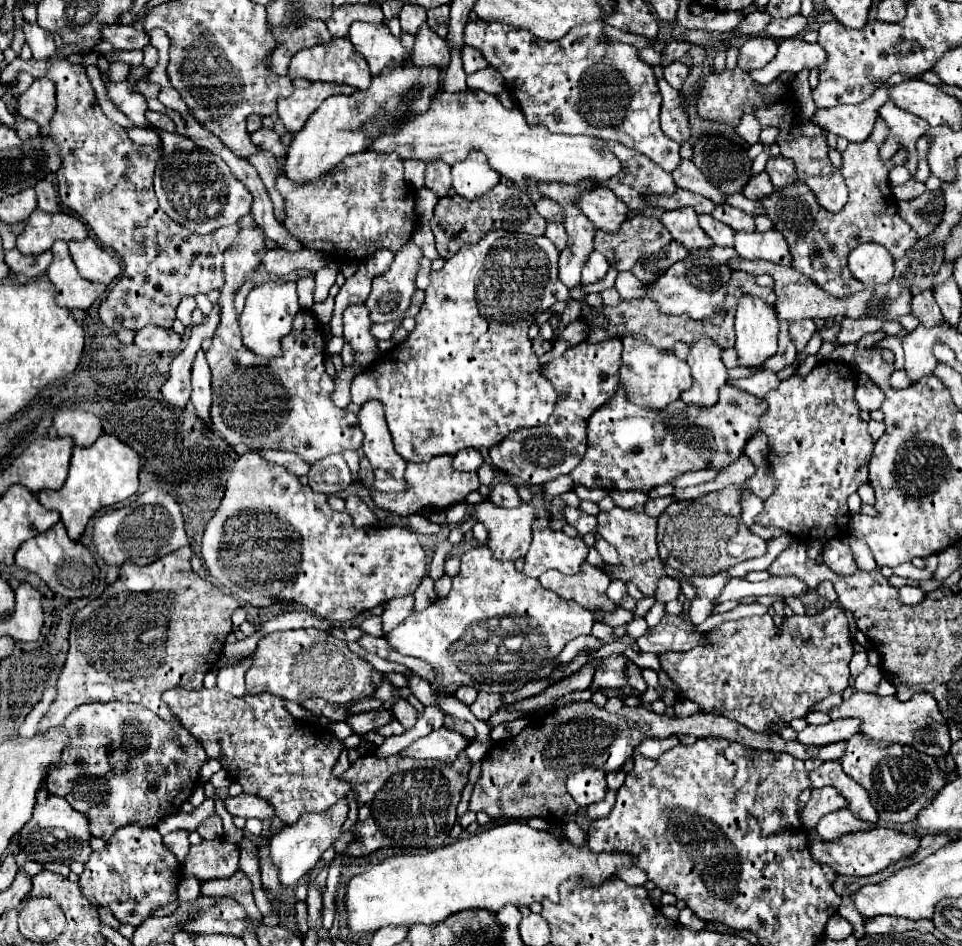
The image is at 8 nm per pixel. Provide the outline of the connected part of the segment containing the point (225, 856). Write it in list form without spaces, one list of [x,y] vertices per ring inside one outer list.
[[[217,837],[191,845],[189,855],[183,861],[183,871],[199,881],[227,879],[239,869],[239,847]]]

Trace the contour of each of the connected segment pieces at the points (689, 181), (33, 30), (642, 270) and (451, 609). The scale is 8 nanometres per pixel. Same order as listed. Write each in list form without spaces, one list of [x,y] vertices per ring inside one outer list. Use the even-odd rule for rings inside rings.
[[[683,159],[679,163],[679,167],[673,171],[673,179],[675,179],[675,185],[681,187],[681,189],[689,189],[689,191],[695,191],[695,193],[701,193],[703,197],[707,199],[713,199],[713,203],[723,203],[725,195],[719,193],[707,177],[701,175],[701,171],[693,165],[693,161],[689,159]]]
[[[29,23],[23,25],[23,31],[35,59],[49,59],[57,51],[53,43],[53,33],[41,29],[39,25],[29,25]]]
[[[671,241],[667,247],[663,247],[663,251],[659,253],[647,253],[647,255],[641,255],[639,261],[633,265],[631,273],[645,285],[651,285],[655,283],[673,263],[681,261],[687,257],[687,249],[681,245],[681,243],[675,243]]]
[[[485,543],[469,549],[461,557],[461,569],[453,577],[453,587],[447,597],[435,599],[423,611],[413,611],[405,621],[401,621],[395,629],[391,629],[385,635],[385,639],[391,643],[395,651],[427,661],[435,669],[437,697],[449,697],[461,685],[475,687],[477,691],[493,689],[491,693],[503,695],[503,693],[513,693],[525,687],[527,683],[539,681],[545,675],[549,675],[563,647],[571,639],[591,633],[593,623],[595,621],[589,609],[581,607],[575,601],[561,599],[553,591],[543,589],[537,579],[527,577],[523,571],[517,571],[513,561],[495,559]],[[507,631],[511,631],[511,637],[503,637],[503,633]]]

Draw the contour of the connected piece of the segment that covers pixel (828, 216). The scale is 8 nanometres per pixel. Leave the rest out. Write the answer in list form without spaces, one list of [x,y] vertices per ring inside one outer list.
[[[879,117],[869,139],[861,143],[849,143],[843,151],[841,175],[845,179],[845,185],[849,187],[849,201],[845,203],[843,211],[831,213],[823,209],[817,203],[815,193],[809,189],[809,185],[799,179],[791,185],[775,187],[771,195],[759,199],[765,215],[773,221],[773,229],[787,239],[791,251],[791,267],[803,271],[803,275],[807,275],[831,295],[853,295],[855,291],[863,289],[863,283],[853,279],[847,269],[847,255],[859,243],[875,241],[887,247],[894,259],[903,257],[907,247],[915,245],[917,235],[907,223],[903,223],[903,219],[899,219],[899,213],[895,209],[895,197],[887,181],[889,169],[905,163],[905,153],[899,151],[889,161],[883,161],[879,157],[879,145],[883,143],[885,135],[887,125]]]

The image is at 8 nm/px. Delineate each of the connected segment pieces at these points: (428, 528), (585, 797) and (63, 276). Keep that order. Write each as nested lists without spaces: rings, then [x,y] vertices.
[[[411,515],[411,517],[409,517],[409,527],[411,527],[415,533],[425,533],[425,535],[435,535],[435,533],[439,533],[439,529],[441,529],[437,523],[429,521],[429,519],[423,517],[423,515]]]
[[[593,767],[577,771],[567,777],[567,791],[579,807],[587,807],[595,801],[601,801],[607,793],[605,773]]]
[[[55,241],[51,251],[53,261],[47,269],[47,277],[57,289],[57,305],[63,305],[67,309],[89,309],[95,299],[103,295],[105,285],[91,283],[77,273],[65,241]]]

